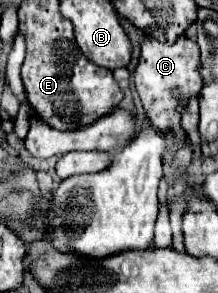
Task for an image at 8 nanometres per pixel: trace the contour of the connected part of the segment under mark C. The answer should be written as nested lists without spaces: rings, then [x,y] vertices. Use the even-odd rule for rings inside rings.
[[[136,29],[136,31],[138,35],[142,35],[142,41],[140,41],[140,59],[132,75],[134,75],[134,85],[142,99],[144,111],[150,117],[150,121],[156,127],[160,127],[164,135],[170,135],[176,141],[186,141],[186,131],[180,125],[180,119],[188,105],[188,99],[192,95],[200,95],[202,91],[202,75],[200,75],[202,63],[200,63],[198,43],[186,35],[180,35],[180,39],[168,45],[168,43],[154,39],[152,35],[146,35],[146,31],[142,29]],[[174,91],[180,91],[184,99],[182,101],[176,99],[172,95]]]

